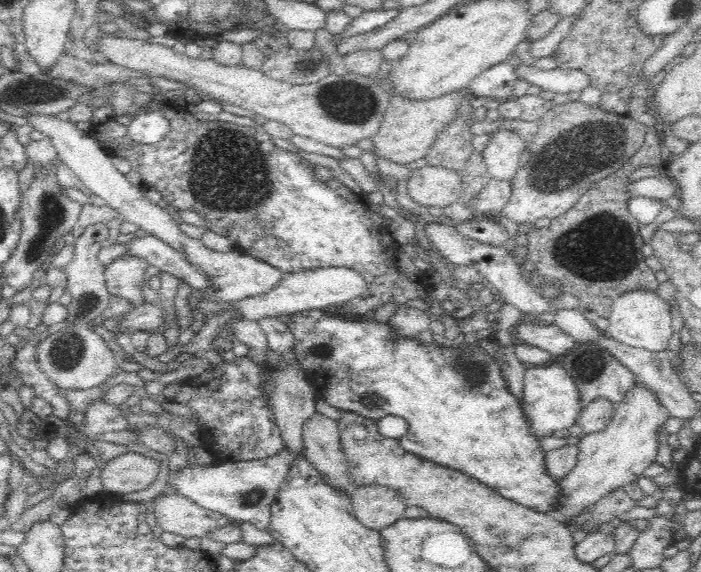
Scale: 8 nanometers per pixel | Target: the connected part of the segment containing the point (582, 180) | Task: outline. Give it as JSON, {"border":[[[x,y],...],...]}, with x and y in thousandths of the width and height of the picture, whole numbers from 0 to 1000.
{"border":[[[809,177],[803,182],[783,184],[780,194],[770,210],[749,213],[743,208],[706,213],[685,213],[679,210],[672,217],[672,231],[678,238],[685,234],[699,236],[708,227],[730,227],[748,247],[756,266],[753,287],[738,297],[729,315],[729,341],[712,378],[728,381],[736,392],[762,392],[767,381],[792,383],[803,376],[810,365],[820,360],[825,348],[849,320],[874,301],[883,297],[890,285],[912,264],[919,252],[920,234],[924,224],[900,210],[894,199],[880,201],[864,196],[854,184],[840,184],[830,177]]]}

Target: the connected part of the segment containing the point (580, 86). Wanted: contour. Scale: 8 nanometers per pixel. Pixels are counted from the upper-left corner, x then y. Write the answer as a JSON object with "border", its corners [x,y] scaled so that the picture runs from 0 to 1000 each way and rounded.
{"border":[[[740,114],[735,119],[738,136],[746,136],[756,149],[765,149],[772,157],[785,157],[792,164],[810,164],[810,161],[830,161],[842,149],[839,131],[825,121],[806,121],[793,117],[777,122],[762,114]]]}

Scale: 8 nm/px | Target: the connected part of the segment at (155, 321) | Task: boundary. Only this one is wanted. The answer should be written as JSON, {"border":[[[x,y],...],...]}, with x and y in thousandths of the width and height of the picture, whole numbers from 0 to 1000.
{"border":[[[208,528],[191,538],[178,551],[178,558],[168,566],[170,582],[215,580],[234,568],[234,542],[227,535],[217,535]]]}

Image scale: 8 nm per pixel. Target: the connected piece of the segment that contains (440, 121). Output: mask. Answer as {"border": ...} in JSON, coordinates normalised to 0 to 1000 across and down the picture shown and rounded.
{"border":[[[659,156],[641,161],[621,173],[588,177],[573,166],[559,166],[553,189],[545,203],[539,233],[528,241],[532,248],[532,269],[565,287],[581,290],[585,283],[605,276],[622,240],[639,220],[645,206],[655,198]]]}

